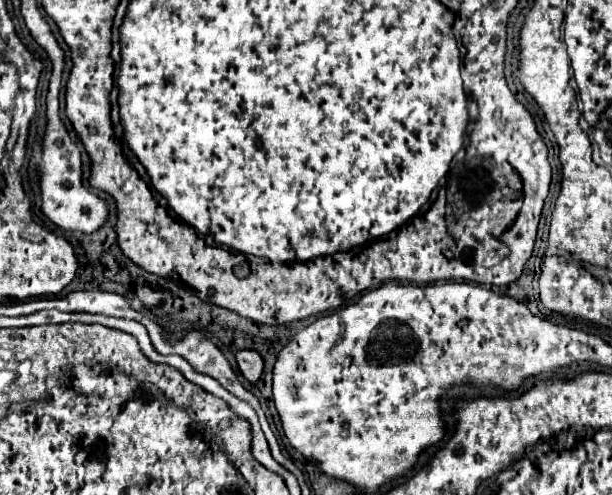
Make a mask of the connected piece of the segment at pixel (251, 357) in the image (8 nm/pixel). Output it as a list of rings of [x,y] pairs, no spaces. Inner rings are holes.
[[[239,351],[237,353],[237,367],[239,367],[239,373],[251,383],[255,385],[263,373],[263,359],[257,351]]]

